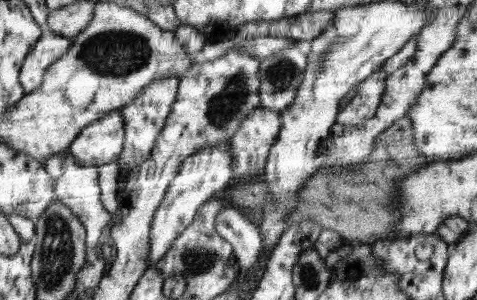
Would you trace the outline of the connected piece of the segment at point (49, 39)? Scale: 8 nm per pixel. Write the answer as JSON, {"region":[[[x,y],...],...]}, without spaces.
{"region":[[[42,27],[42,36],[35,48],[23,62],[19,78],[27,93],[34,92],[43,82],[47,69],[54,65],[63,54],[71,50],[73,38],[56,34],[50,27]]]}

